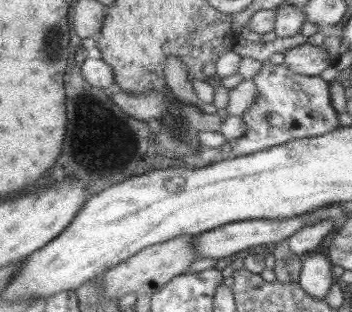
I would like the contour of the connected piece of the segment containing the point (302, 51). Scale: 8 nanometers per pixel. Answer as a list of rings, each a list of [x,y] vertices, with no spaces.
[[[307,42],[286,50],[283,55],[283,64],[291,72],[308,76],[319,76],[334,61],[324,49]]]

